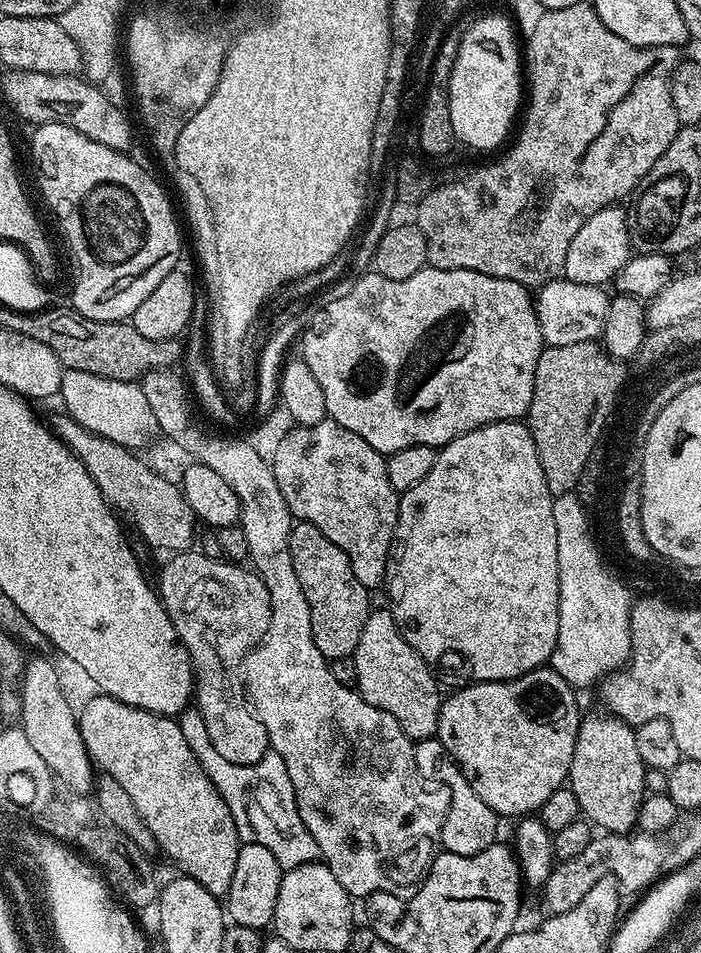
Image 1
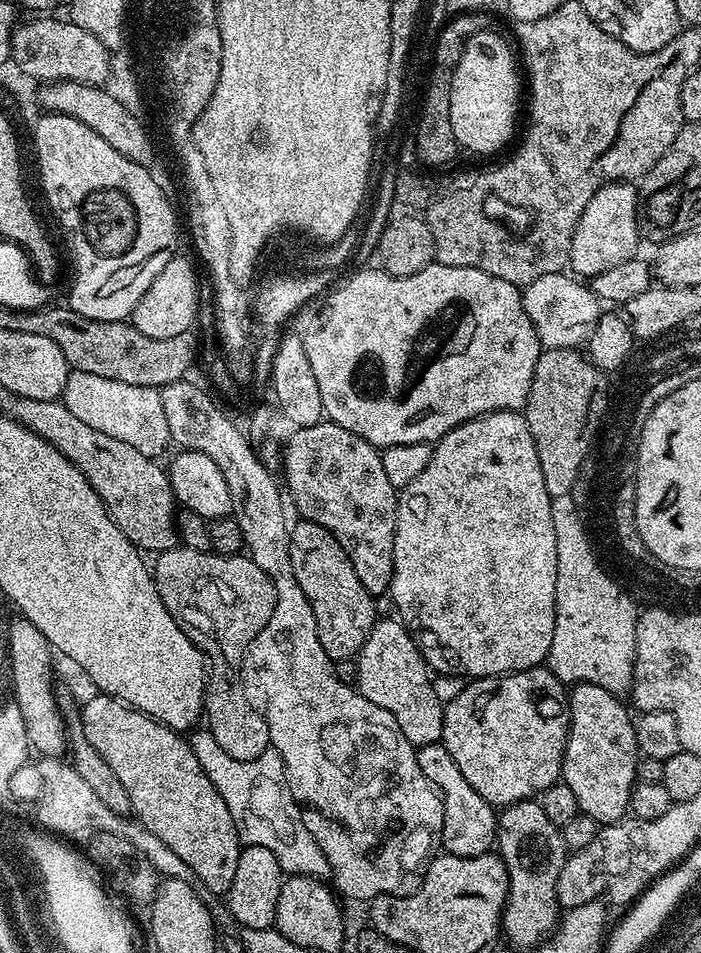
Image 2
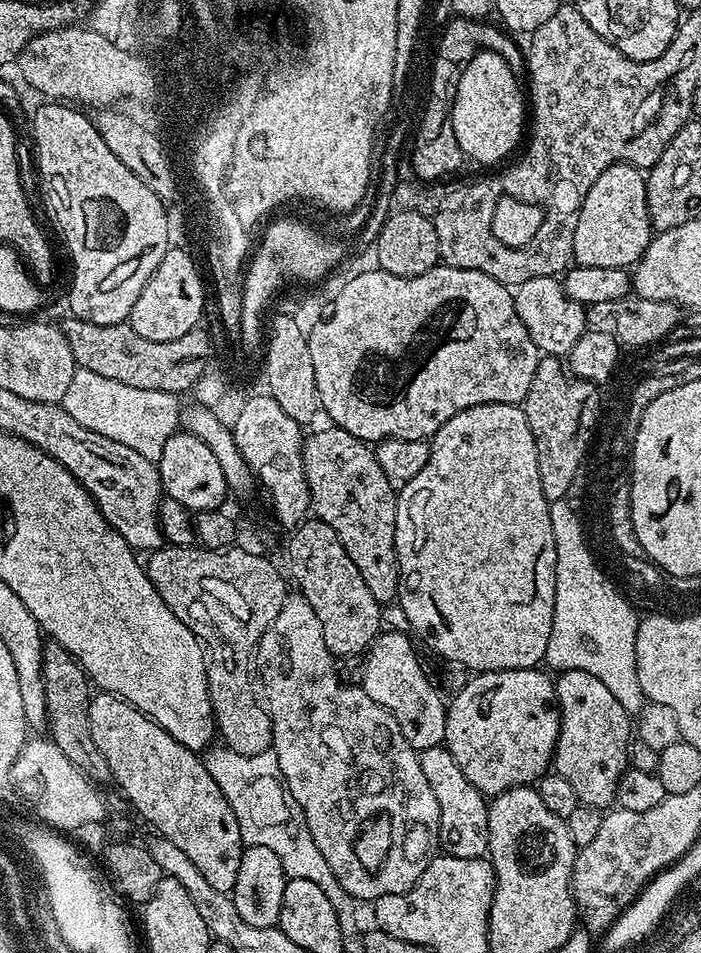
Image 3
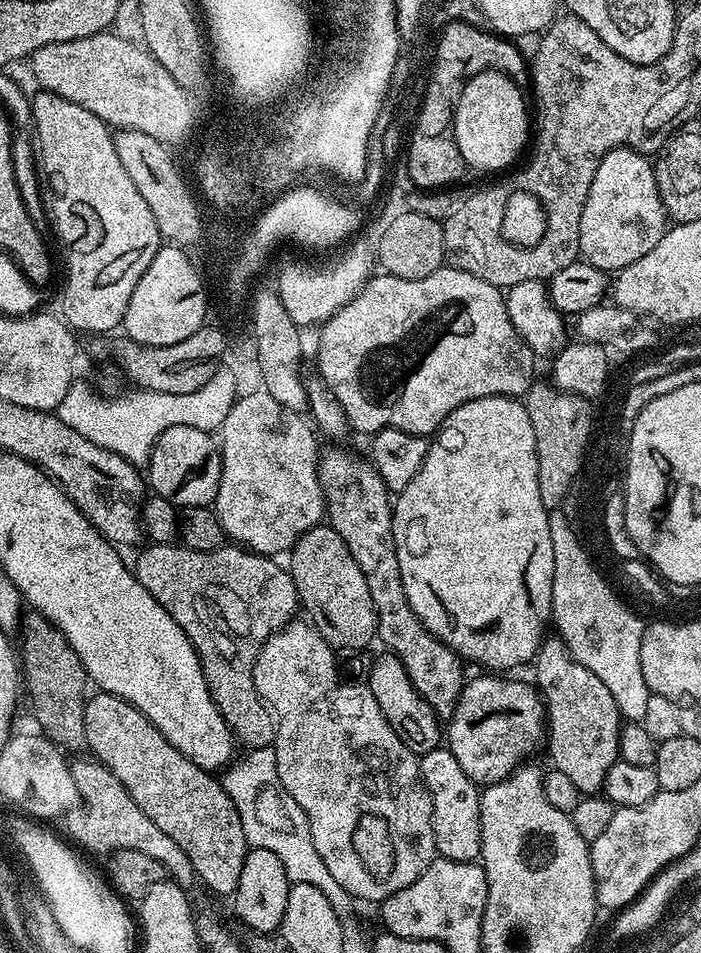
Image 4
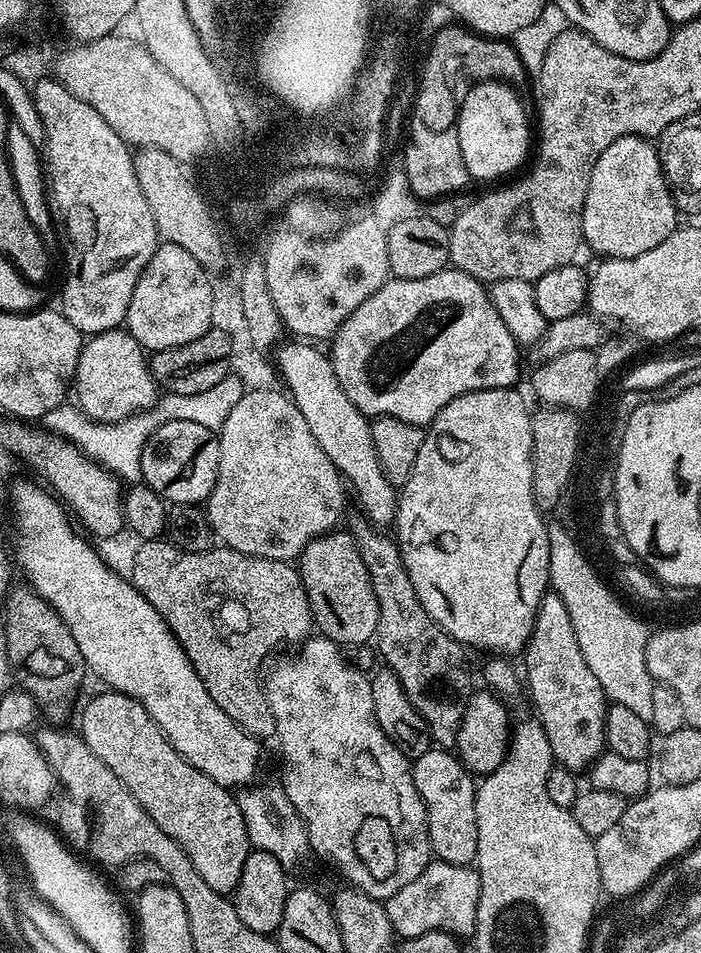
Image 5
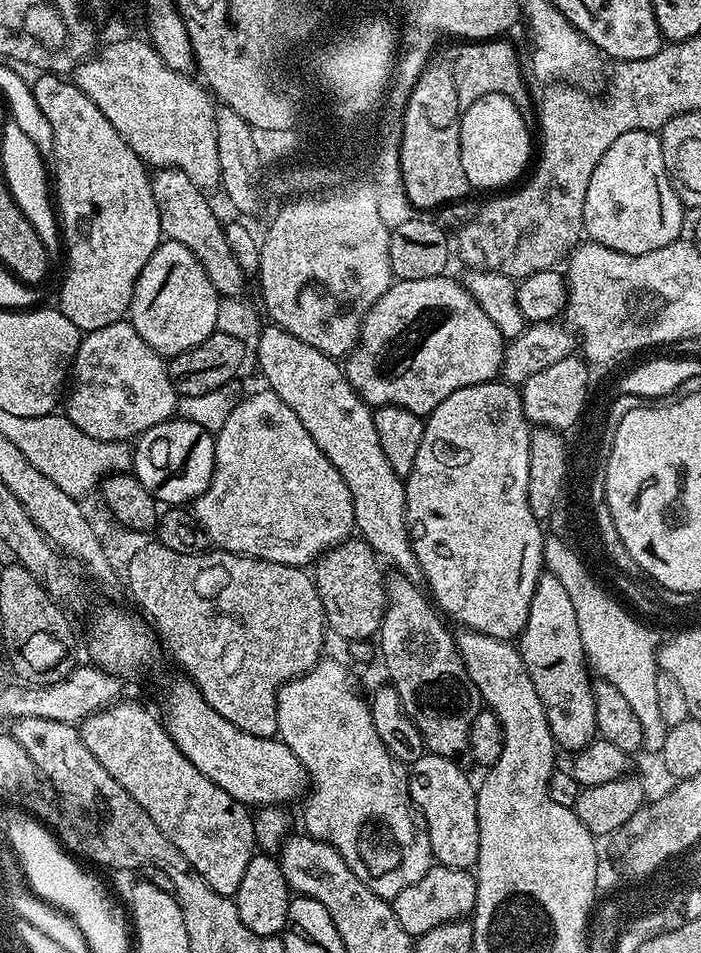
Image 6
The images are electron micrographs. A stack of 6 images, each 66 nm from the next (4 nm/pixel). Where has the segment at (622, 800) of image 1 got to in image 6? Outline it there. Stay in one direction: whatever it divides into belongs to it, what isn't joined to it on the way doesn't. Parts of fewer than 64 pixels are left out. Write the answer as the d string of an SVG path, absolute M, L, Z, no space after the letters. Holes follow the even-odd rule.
M552 572L541 574L534 586L530 614L526 626L520 631L518 647L522 662L534 682L534 690L538 690L538 698L542 698L552 737L561 749L569 748L572 754L579 752L598 736L592 693L594 680L588 658L584 655L582 633L578 630L578 617L570 602L570 594Z

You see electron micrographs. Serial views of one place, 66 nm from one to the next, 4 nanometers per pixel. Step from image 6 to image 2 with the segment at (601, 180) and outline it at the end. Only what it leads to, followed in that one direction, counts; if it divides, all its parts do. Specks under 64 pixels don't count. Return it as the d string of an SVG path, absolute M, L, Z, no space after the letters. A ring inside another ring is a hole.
M606 182L586 202L582 218L574 230L568 262L571 271L580 278L591 278L602 274L602 270L611 270L622 262L637 255L636 247L642 244L640 218L638 215L638 192L628 182Z

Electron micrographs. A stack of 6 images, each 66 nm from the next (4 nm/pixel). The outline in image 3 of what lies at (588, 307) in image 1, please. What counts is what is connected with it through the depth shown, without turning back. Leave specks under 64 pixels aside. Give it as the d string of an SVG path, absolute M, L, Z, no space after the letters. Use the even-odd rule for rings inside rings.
M555 276L530 278L530 282L517 284L514 295L518 318L522 318L522 326L526 326L534 346L545 356L567 357L574 342L578 342L588 328L585 305L574 302L574 298L566 294L563 283Z

